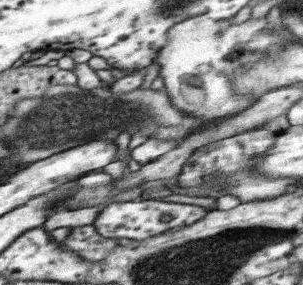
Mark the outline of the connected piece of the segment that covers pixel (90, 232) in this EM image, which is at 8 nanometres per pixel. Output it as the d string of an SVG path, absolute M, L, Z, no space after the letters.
M81 226L81 228L70 228L69 236L59 242L60 248L72 250L76 254L83 254L83 258L89 261L101 261L99 256L107 254L112 248L119 246L117 239L108 239L99 236L93 226Z

